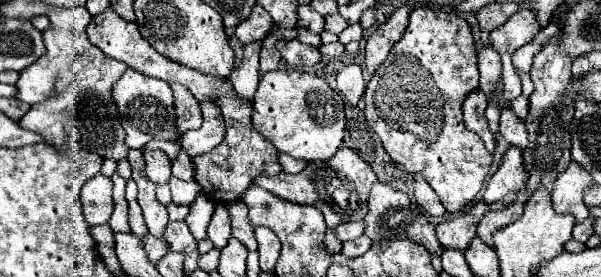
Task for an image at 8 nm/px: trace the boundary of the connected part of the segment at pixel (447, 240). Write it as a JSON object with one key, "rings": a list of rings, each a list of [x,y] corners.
{"rings":[[[477,203],[477,205],[473,205],[473,209],[469,213],[439,223],[437,225],[439,243],[443,247],[455,247],[455,249],[463,251],[469,245],[469,241],[473,239],[473,227],[477,225],[485,207],[489,209],[489,205],[485,205],[485,203]]]}

